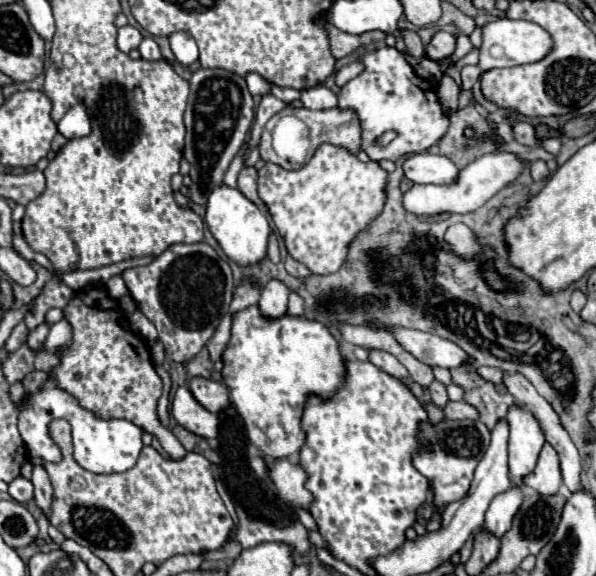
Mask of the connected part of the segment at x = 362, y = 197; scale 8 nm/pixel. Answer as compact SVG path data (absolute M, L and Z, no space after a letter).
M323 143L311 161L295 171L265 163L257 171L257 191L267 205L287 253L315 275L339 271L349 245L383 211L389 173L377 161L359 161L357 155L331 143Z

